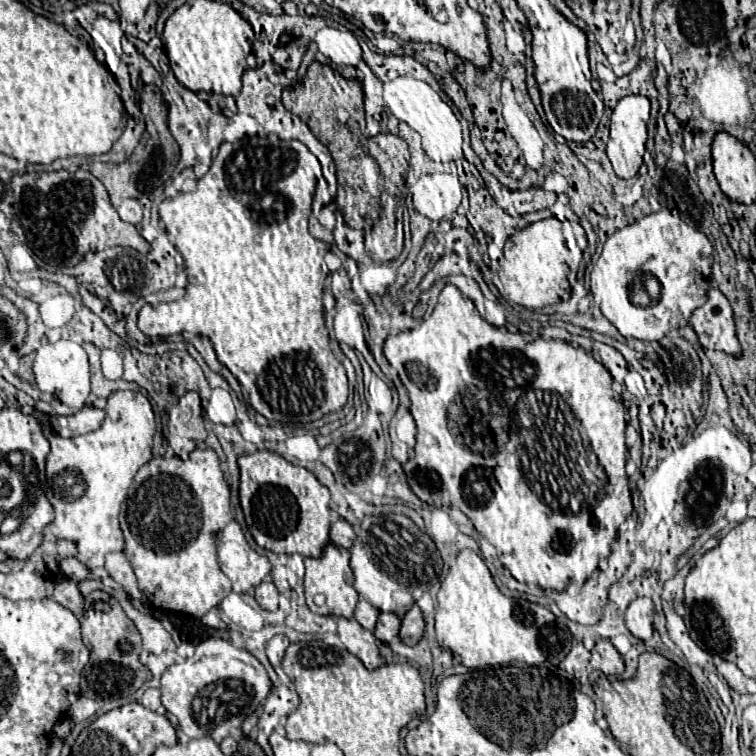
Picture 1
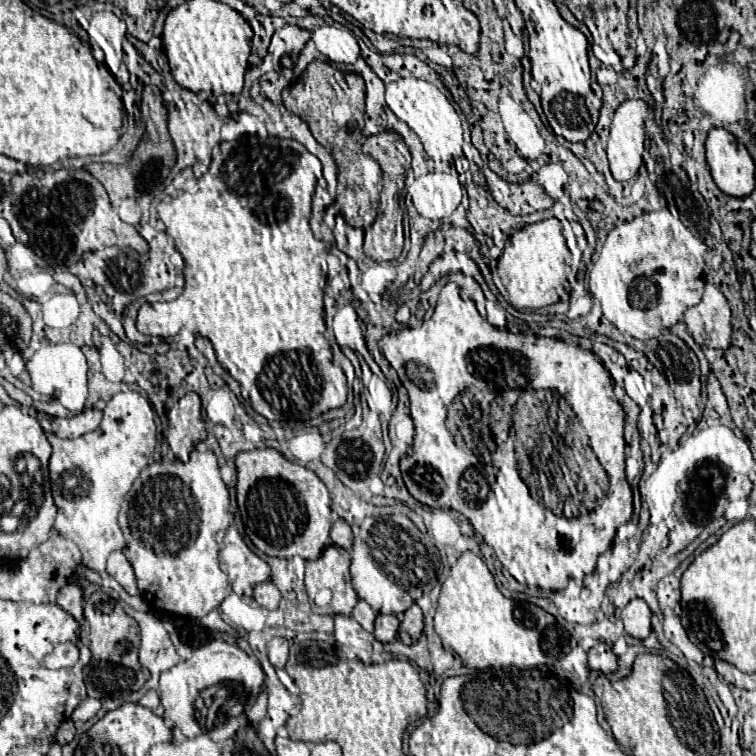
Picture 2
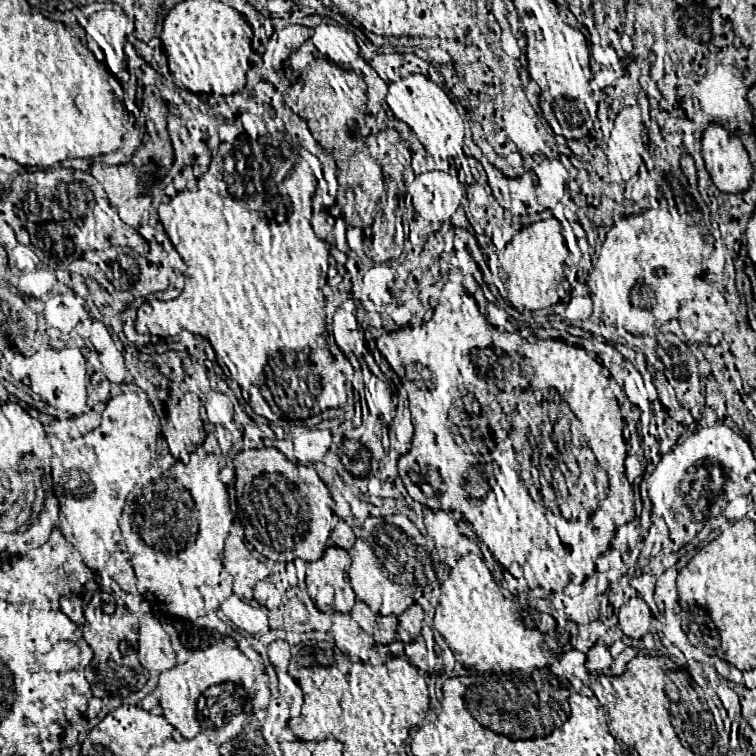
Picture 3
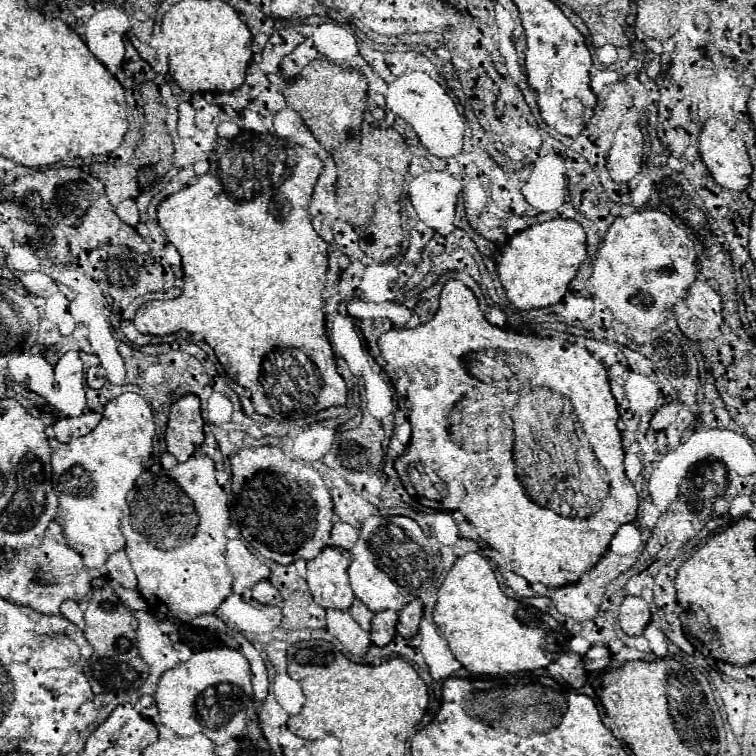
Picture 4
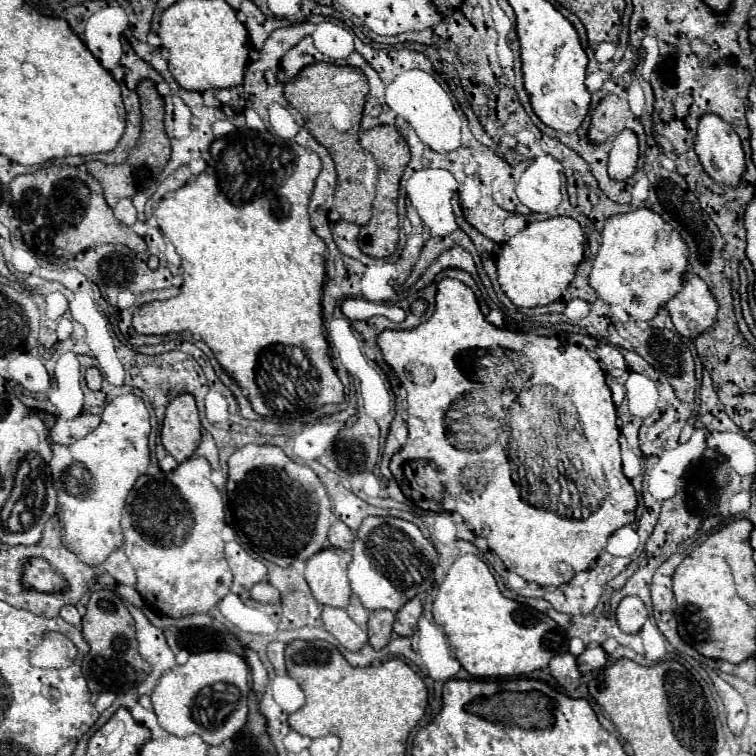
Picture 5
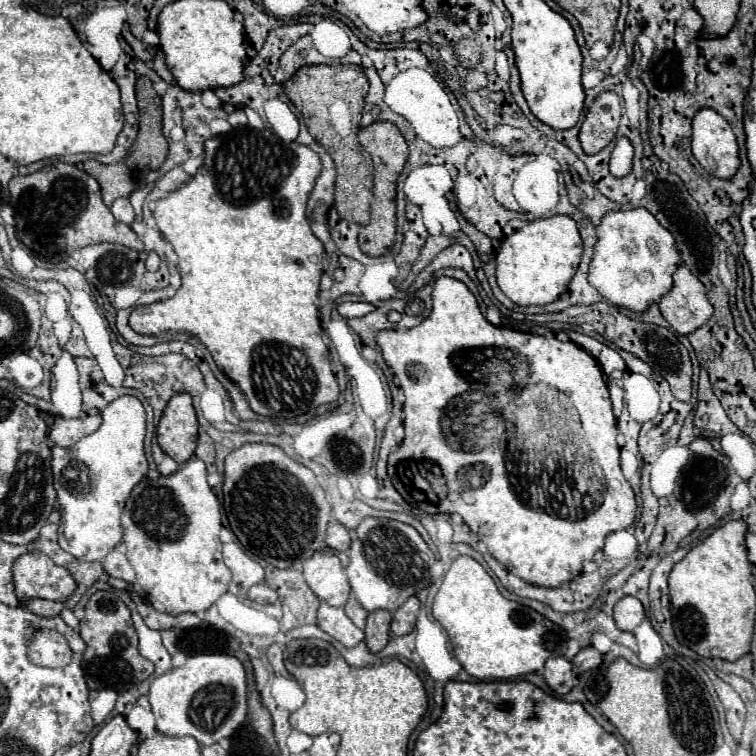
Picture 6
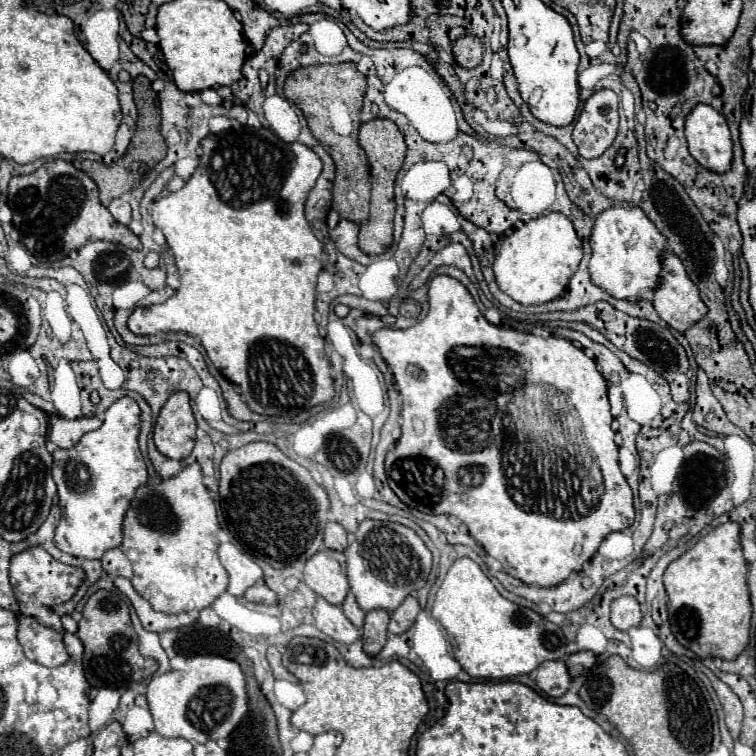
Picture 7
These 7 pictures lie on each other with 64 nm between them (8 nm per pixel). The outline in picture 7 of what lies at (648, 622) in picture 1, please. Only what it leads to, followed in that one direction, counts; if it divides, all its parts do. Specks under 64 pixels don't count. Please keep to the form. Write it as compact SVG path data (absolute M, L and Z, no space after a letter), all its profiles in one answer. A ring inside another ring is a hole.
M620 596L610 604L610 620L618 630L630 630L642 620L640 604L632 596Z

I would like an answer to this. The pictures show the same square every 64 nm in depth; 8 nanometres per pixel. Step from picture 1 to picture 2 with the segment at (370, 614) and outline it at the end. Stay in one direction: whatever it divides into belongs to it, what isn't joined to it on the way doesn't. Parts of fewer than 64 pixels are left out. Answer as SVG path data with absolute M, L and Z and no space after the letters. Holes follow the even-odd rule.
M358 600L358 604L356 604L354 610L352 610L352 618L354 618L366 632L374 632L376 614L372 612L372 608L370 608L364 600Z

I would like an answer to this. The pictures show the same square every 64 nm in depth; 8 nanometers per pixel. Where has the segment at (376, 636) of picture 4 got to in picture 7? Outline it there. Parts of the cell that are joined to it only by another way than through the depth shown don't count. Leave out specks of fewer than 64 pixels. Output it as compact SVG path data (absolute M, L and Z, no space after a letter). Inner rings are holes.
M370 610L366 612L366 620L364 620L364 628L362 628L362 640L364 640L364 652L368 656L376 656L384 642L386 642L386 634L388 634L388 612L386 610Z

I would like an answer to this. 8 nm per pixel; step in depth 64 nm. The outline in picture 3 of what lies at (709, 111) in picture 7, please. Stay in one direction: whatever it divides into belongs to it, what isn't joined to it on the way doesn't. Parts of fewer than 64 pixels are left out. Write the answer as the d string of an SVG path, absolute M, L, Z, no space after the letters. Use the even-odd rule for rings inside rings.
M708 124L704 134L702 134L702 158L706 164L706 170L712 178L712 184L720 190L720 192L728 192L728 194L742 194L754 176L754 166L750 162L750 156L746 152L744 146L744 138L736 132L730 132L718 124Z

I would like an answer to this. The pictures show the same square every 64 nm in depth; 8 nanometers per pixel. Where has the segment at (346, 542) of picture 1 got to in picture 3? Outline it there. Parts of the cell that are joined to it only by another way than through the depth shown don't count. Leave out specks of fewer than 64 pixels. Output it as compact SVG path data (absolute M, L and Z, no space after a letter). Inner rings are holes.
M338 520L338 522L334 524L334 530L332 530L332 534L330 534L330 540L332 540L334 546L338 546L338 548L342 548L342 550L350 550L356 538L354 538L354 534L352 534L352 528L350 528L346 522Z

